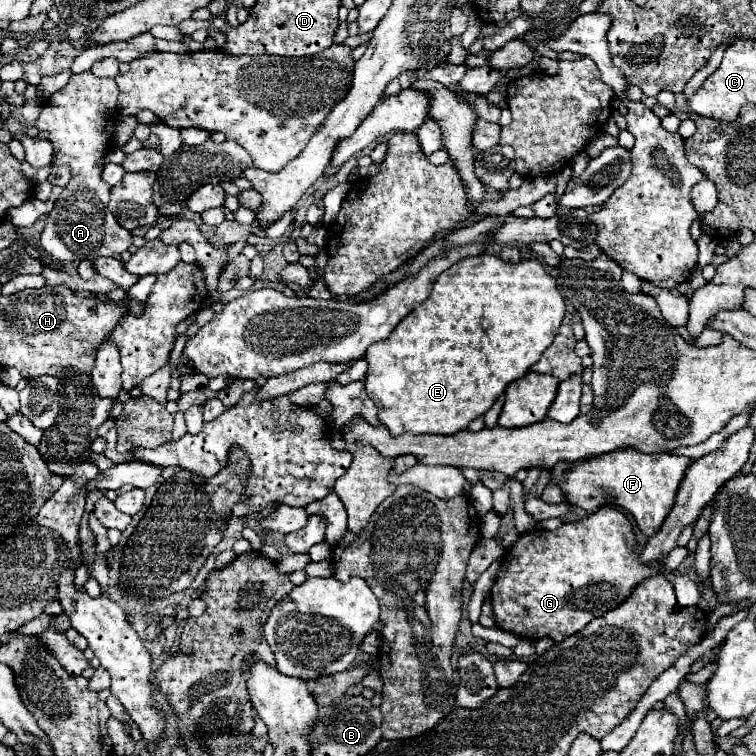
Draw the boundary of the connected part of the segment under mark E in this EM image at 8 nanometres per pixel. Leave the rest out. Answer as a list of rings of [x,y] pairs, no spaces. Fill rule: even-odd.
[[[481,254],[481,256],[459,260],[457,264],[453,264],[447,272],[443,272],[437,278],[429,298],[423,304],[419,304],[417,310],[413,310],[409,316],[405,316],[397,324],[397,328],[389,334],[387,340],[379,340],[379,342],[371,344],[367,354],[365,354],[365,360],[369,364],[369,370],[367,370],[367,376],[365,376],[365,388],[369,392],[369,398],[379,408],[381,424],[385,424],[393,436],[399,436],[403,432],[411,432],[411,434],[445,434],[445,436],[449,436],[449,434],[457,434],[459,430],[465,430],[471,420],[483,416],[493,406],[493,402],[497,400],[497,396],[503,394],[503,390],[505,390],[505,386],[509,382],[513,382],[513,380],[517,380],[517,378],[521,378],[523,374],[529,372],[529,368],[551,346],[553,338],[557,336],[557,330],[561,326],[563,316],[565,316],[563,296],[561,296],[561,292],[557,288],[555,278],[549,276],[549,272],[545,270],[541,260],[527,258],[527,260],[521,260],[521,262],[513,264],[513,262],[503,262],[495,254]]]

